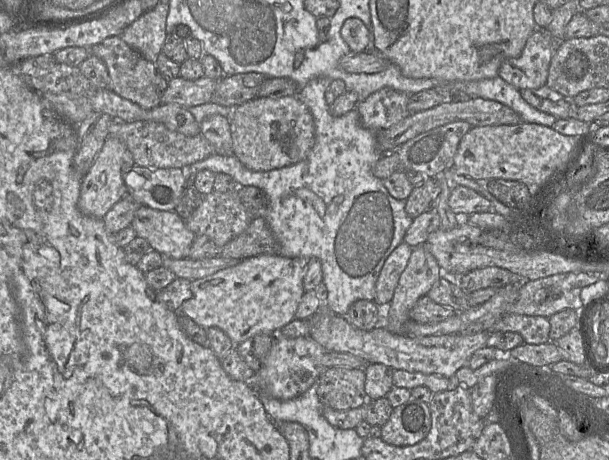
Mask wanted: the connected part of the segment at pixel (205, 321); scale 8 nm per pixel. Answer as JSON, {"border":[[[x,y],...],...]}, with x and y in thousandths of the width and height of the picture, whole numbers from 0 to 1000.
{"border":[[[430,552],[399,563],[386,578],[314,611],[315,643],[297,663],[294,680],[338,715],[361,713],[386,750],[425,724],[456,726],[463,711],[484,691],[486,674],[501,637],[498,604],[506,563],[509,561],[473,561],[460,552]]]}

